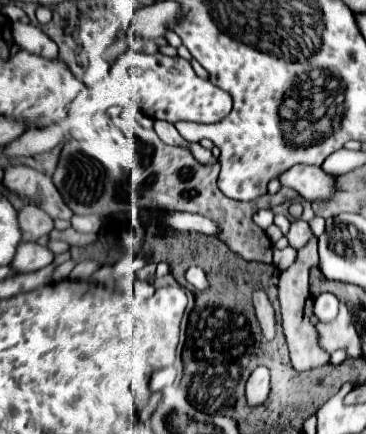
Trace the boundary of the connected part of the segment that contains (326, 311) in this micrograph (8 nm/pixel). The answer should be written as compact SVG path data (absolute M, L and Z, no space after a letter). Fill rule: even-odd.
M320 293L314 297L314 315L320 321L330 321L338 313L338 299L332 293Z

